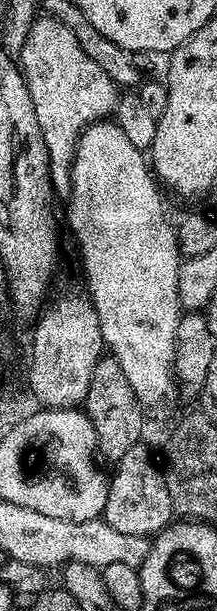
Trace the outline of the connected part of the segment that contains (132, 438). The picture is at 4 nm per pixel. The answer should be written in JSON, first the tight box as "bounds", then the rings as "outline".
{"bounds":[82,353,145,461],"outline":[[[111,353],[105,354],[98,361],[98,365],[94,365],[94,377],[90,377],[90,389],[86,393],[82,407],[94,425],[99,454],[103,458],[105,455],[109,461],[120,459],[122,453],[126,453],[126,449],[145,438],[145,408],[141,407],[129,379],[126,378],[126,373],[122,373],[122,365],[118,365],[118,361]]]}

